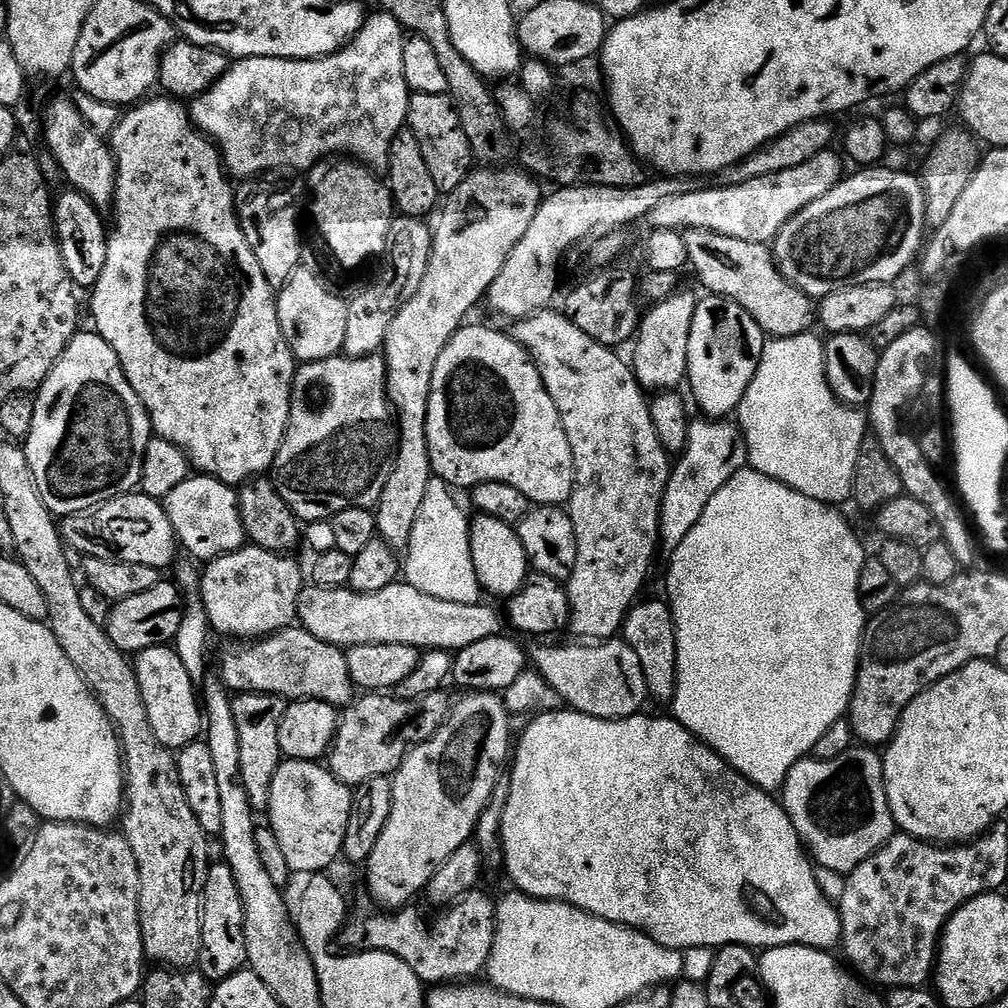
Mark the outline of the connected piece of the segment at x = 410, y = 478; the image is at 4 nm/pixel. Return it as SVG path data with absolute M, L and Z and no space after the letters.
M480 166L469 172L468 177L458 186L458 190L447 193L432 228L432 253L426 274L414 290L414 294L398 310L394 322L390 322L390 330L384 335L382 355L388 367L388 402L392 405L394 419L398 425L398 443L396 445L396 461L392 463L390 478L386 478L386 486L380 495L380 503L375 509L376 532L379 539L389 544L394 550L407 549L410 534L414 530L414 518L418 518L418 510L422 508L422 498L426 496L426 486L434 478L430 454L428 453L428 435L426 434L426 418L428 417L428 399L430 398L430 382L434 378L434 366L438 362L438 354L446 350L446 342L459 328L463 328L472 307L483 301L488 287L498 278L510 250L518 242L522 242L522 234L530 230L530 222L534 222L534 214L538 214L538 206L542 199L542 191L535 184L527 171L508 166Z

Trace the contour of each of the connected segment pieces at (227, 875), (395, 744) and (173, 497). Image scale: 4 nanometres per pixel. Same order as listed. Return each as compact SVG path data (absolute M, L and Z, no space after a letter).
M223 862L213 863L204 883L204 905L200 907L202 918L202 946L198 970L209 982L219 982L241 971L247 965L246 926L242 894L238 894L238 882L234 882L234 870Z
M447 691L431 692L413 700L400 700L394 694L360 694L339 713L336 736L328 749L326 766L346 785L355 786L370 778L391 777L400 768L409 748L432 737L448 719Z
M189 475L187 480L178 482L170 494L162 501L166 518L174 530L179 547L189 552L196 562L217 560L219 556L230 554L245 547L246 537L240 513L240 498L237 489L224 484L212 476Z

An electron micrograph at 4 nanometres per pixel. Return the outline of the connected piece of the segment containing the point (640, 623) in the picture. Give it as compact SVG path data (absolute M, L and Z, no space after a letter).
M663 599L637 602L628 609L624 618L622 639L638 654L642 662L642 674L646 678L648 695L654 701L671 702L676 697L678 678L678 650L676 649L676 624L672 621L672 610Z

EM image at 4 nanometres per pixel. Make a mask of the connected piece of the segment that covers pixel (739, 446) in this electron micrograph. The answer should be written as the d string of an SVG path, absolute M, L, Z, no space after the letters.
M699 418L693 419L688 426L688 441L684 447L684 451L679 453L677 462L671 469L668 485L664 491L662 498L662 506L660 507L660 548L665 553L671 554L676 551L678 546L682 546L682 538L686 538L686 534L690 534L690 530L694 530L694 526L698 522L698 518L702 518L702 510L706 510L706 506L710 502L710 498L714 498L714 494L718 494L718 490L722 490L722 486L726 486L726 482L730 482L730 478L734 478L734 474L743 472L748 464L748 447L744 441L744 434L740 431L739 423L733 422L728 418Z

